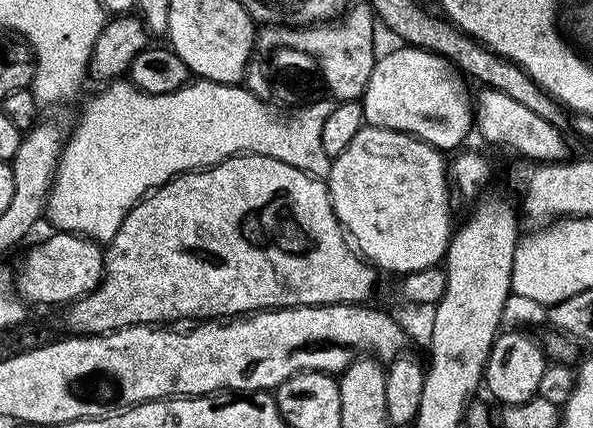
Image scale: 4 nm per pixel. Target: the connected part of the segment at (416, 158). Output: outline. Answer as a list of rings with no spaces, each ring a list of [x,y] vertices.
[[[365,126],[354,136],[354,141],[342,149],[342,153],[336,159],[332,160],[332,168],[327,177],[328,195],[332,198],[332,208],[338,217],[341,227],[350,236],[355,250],[363,258],[367,259],[373,267],[384,271],[397,271],[400,277],[411,274],[412,271],[424,270],[427,267],[435,267],[448,254],[448,243],[454,234],[454,222],[452,223],[452,195],[450,190],[450,167],[446,162],[445,156],[436,147],[431,147],[426,141],[415,139],[412,135],[407,135],[394,129],[382,129],[381,127]]]

